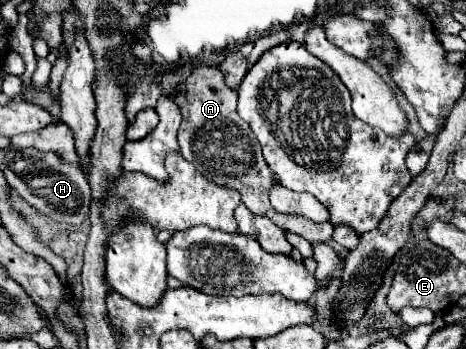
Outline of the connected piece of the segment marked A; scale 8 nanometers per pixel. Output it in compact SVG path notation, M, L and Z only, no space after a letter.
M217 67L209 71L193 71L175 91L175 101L181 109L183 121L179 127L181 155L191 161L209 181L215 185L231 187L241 193L243 205L259 215L271 219L277 227L297 233L307 241L329 243L335 227L327 223L315 223L303 215L277 213L269 203L269 189L273 185L273 171L263 159L261 145L255 141L249 125L237 115L237 93L225 85L223 73Z

